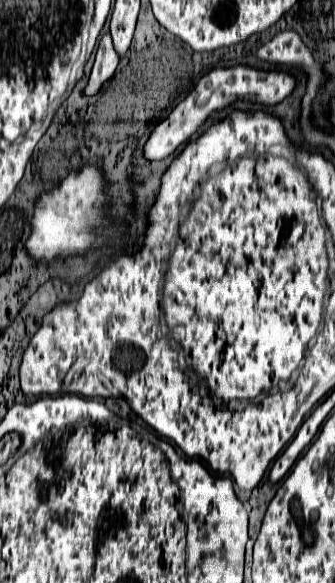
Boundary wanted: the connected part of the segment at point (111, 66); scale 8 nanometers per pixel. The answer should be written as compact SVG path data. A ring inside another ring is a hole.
M105 33L101 35L99 39L99 47L97 47L97 55L95 55L95 65L93 65L93 71L91 71L91 77L89 77L89 85L85 89L87 95L95 95L101 85L113 77L115 69L119 65L119 55L115 53L115 47L113 47L113 41L111 41L111 35Z

